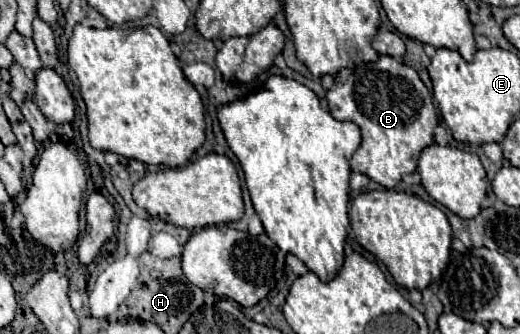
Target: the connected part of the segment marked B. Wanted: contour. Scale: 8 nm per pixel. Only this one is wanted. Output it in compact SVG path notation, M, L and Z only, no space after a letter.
M381 55L375 63L361 63L353 69L341 69L335 75L333 87L327 91L327 103L329 113L337 121L351 121L361 129L363 141L351 157L351 171L363 173L387 189L395 187L405 175L415 173L421 149L433 143L433 131L437 127L437 111L433 105L433 97L415 69L395 61L389 55Z

